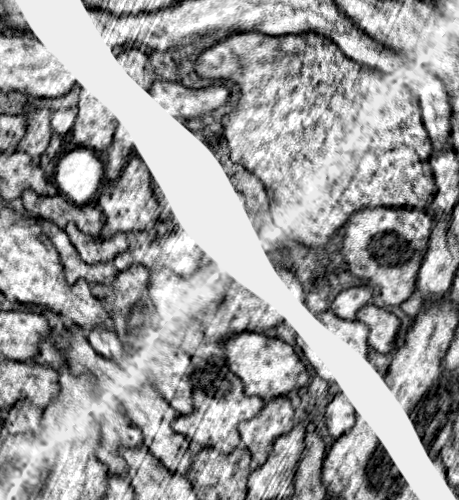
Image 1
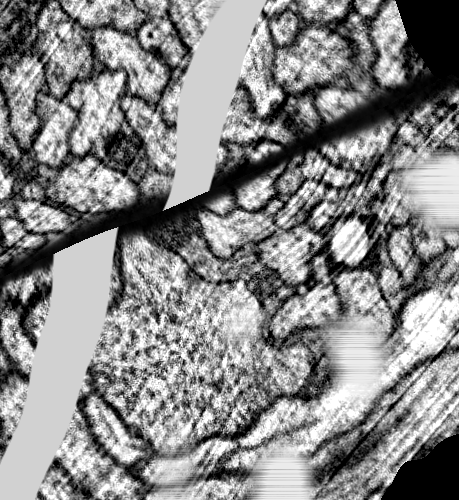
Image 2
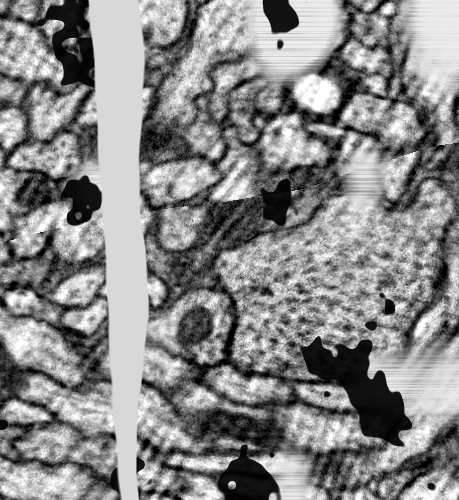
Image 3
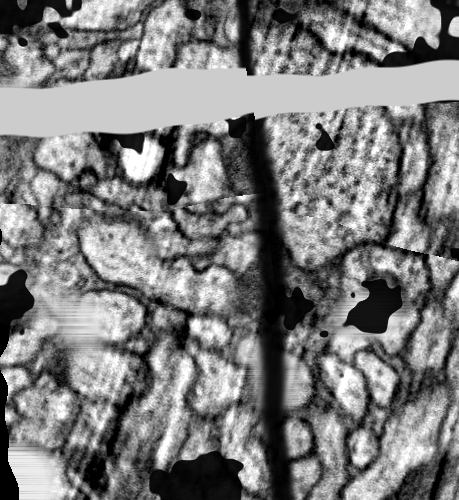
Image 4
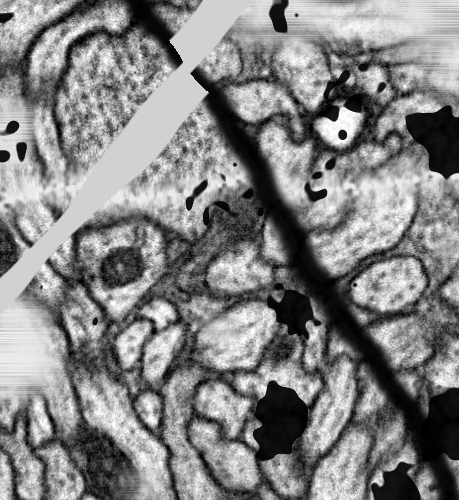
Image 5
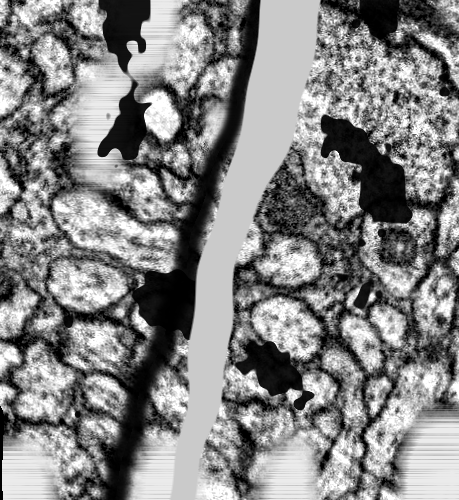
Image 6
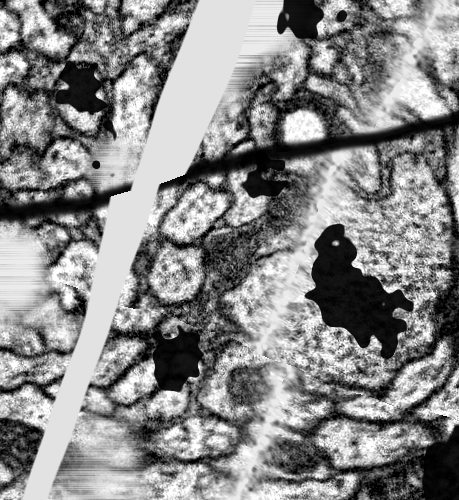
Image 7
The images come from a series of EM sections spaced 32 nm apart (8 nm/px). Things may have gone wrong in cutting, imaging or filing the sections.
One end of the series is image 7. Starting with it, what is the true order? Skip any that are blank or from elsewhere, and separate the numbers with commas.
7, 6, 5, 4, 3, 2, 1

